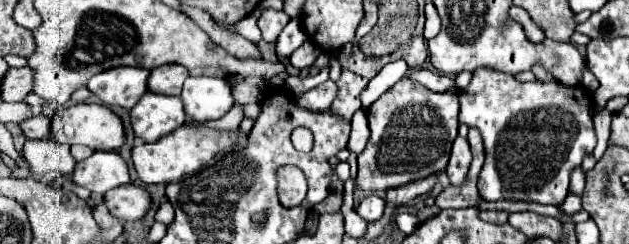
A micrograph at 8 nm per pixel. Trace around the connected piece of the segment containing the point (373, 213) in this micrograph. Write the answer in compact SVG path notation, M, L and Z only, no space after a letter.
M369 195L365 197L359 207L357 207L359 215L367 221L377 221L381 215L383 215L383 197L379 195Z

